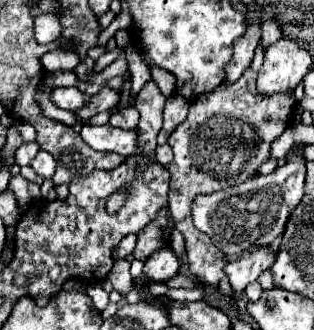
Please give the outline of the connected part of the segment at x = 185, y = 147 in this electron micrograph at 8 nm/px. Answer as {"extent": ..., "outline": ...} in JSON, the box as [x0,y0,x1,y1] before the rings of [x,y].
{"extent":[166,67,296,287],"outline":[[[250,67],[234,83],[224,83],[216,91],[200,95],[192,105],[186,121],[178,125],[168,137],[168,145],[174,151],[174,159],[166,165],[170,173],[168,209],[172,213],[174,227],[184,235],[188,267],[192,275],[198,275],[208,287],[216,287],[226,275],[226,255],[214,247],[206,235],[196,233],[190,223],[190,203],[196,195],[214,193],[226,187],[240,185],[258,173],[258,167],[270,157],[270,145],[278,139],[296,115],[294,91],[262,95],[256,91],[256,71]]]}

